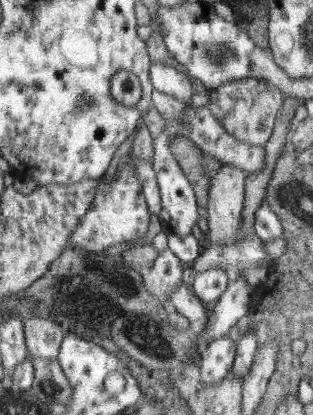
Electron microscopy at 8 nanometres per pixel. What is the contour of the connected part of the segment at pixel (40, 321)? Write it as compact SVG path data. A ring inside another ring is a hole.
M32 313L24 319L24 331L31 355L51 360L59 359L65 337L63 338L63 331L55 321L37 317Z

